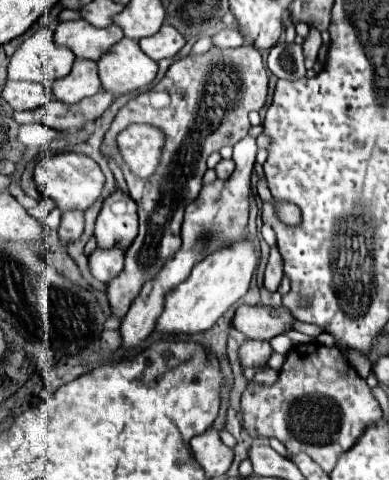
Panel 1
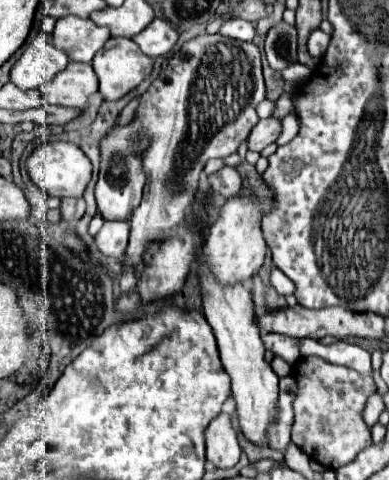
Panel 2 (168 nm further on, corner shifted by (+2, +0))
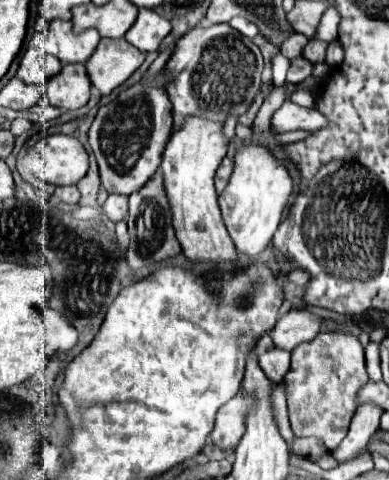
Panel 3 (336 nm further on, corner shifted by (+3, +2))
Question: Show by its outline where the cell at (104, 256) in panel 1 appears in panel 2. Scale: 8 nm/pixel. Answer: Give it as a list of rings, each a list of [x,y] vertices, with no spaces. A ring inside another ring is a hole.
[[[105,221],[101,231],[95,235],[95,247],[105,257],[121,259],[127,249],[129,221]]]

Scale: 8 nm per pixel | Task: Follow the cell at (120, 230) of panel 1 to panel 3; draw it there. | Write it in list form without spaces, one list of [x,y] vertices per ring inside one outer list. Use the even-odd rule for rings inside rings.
[[[164,69],[158,71],[156,75],[144,73],[138,83],[120,91],[120,95],[114,101],[110,101],[108,105],[102,105],[98,109],[98,113],[92,121],[92,127],[90,127],[88,141],[96,153],[98,167],[100,167],[100,179],[102,179],[104,189],[108,189],[108,193],[130,195],[136,189],[140,189],[160,167],[164,145],[168,143],[170,133],[172,133],[172,103],[168,101],[166,85],[168,85],[168,73]]]

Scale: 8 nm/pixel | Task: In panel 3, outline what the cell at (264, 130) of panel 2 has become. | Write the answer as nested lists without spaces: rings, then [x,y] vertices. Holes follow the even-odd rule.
[[[286,99],[284,105],[272,117],[272,127],[278,133],[286,133],[286,131],[294,131],[294,129],[316,131],[316,129],[322,129],[326,123],[328,121],[324,121],[324,115],[316,107],[306,109],[306,107],[292,103],[290,99]]]

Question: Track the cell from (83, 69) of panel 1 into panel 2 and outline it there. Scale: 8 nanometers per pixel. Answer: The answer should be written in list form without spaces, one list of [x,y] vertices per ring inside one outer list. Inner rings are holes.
[[[69,63],[55,79],[45,83],[39,91],[47,103],[63,107],[85,109],[89,97],[97,91],[99,81],[91,63]]]

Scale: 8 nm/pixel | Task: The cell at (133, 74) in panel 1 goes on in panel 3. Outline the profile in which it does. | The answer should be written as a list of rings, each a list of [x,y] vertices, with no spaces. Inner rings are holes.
[[[100,39],[96,53],[86,61],[92,85],[102,93],[112,93],[122,85],[144,61],[144,53],[126,39]]]

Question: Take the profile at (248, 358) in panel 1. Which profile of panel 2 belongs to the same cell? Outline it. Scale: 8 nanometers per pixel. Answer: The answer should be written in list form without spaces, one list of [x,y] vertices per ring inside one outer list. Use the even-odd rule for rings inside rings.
[[[267,333],[261,339],[263,339],[267,351],[273,351],[273,355],[285,359],[291,365],[297,363],[297,359],[301,357],[297,339],[293,339],[293,337],[285,337],[285,335],[277,335],[277,333]]]

